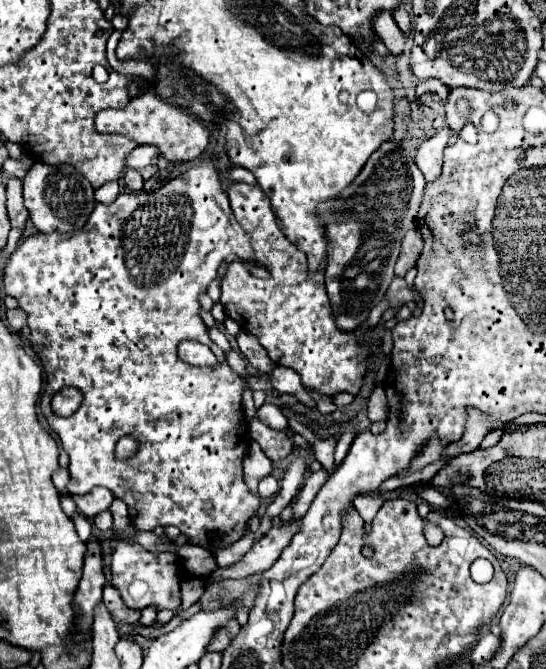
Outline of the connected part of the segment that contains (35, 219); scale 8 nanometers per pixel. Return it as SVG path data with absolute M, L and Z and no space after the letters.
M36 162L24 176L24 206L28 208L30 220L38 232L74 232L84 228L94 204L96 198L92 184L70 164L50 166Z

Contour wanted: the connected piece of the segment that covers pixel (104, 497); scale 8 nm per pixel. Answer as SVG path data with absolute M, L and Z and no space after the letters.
M94 488L92 492L84 494L84 496L72 496L78 510L86 516L86 518L94 518L96 514L104 512L110 508L114 496L108 488Z

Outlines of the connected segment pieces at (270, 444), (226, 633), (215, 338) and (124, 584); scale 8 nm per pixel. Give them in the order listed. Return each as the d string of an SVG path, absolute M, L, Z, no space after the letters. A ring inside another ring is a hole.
M258 418L250 420L250 436L262 446L262 450L266 452L266 456L272 462L286 458L294 446L292 440L283 431L272 430L272 428L264 426Z
M236 618L230 620L230 624L226 624L226 628L220 628L220 630L214 634L214 640L210 640L208 652L222 652L222 650L234 640L234 636L238 634L238 630L240 630L238 620L236 620Z
M214 326L214 328L208 328L208 334L210 334L210 340L214 342L214 344L218 344L224 352L228 352L230 350L230 342L228 342L228 338Z
M118 542L114 556L112 556L112 586L118 588L122 600L128 608L146 608L150 604L156 604L160 610L176 610L180 606L180 578L178 578L180 558L174 552L162 552L152 554L140 544L130 542Z

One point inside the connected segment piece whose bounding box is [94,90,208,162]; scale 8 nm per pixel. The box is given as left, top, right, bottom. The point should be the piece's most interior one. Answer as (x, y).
(180, 137)

